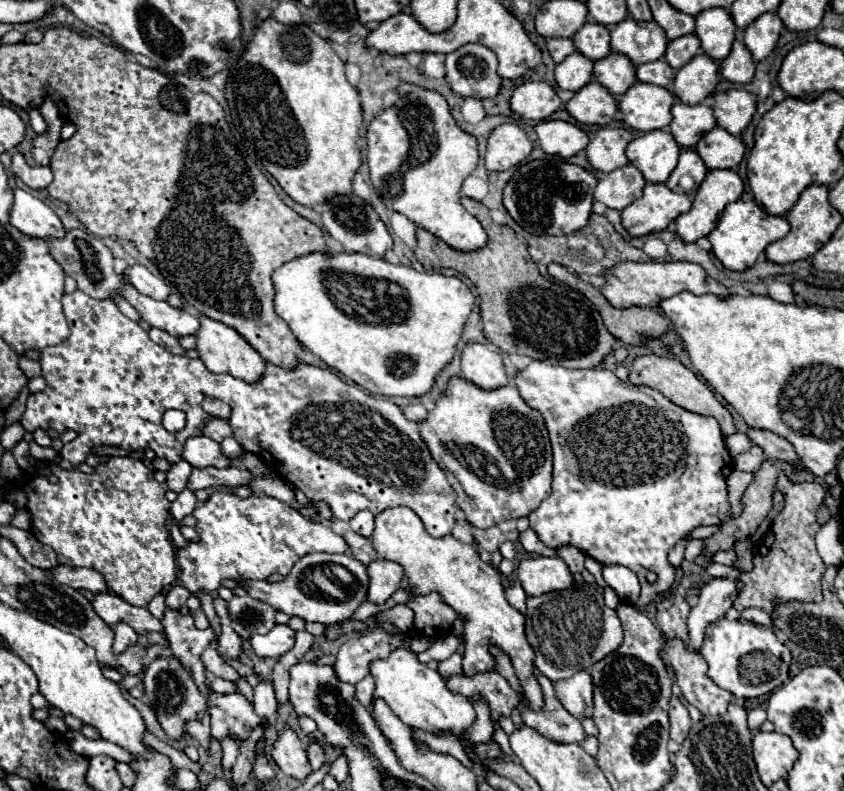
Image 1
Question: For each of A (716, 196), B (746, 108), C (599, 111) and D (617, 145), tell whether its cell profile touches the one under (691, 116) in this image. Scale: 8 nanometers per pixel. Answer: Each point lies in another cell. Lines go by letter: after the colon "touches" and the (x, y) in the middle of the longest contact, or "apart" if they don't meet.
A: apart
B: touches (714, 115)
C: apart
D: apart

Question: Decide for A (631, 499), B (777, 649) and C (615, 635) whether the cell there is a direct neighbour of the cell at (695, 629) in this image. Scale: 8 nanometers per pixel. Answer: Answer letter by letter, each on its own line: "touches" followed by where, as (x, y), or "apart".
A: apart
B: touches (706, 628)
C: apart

